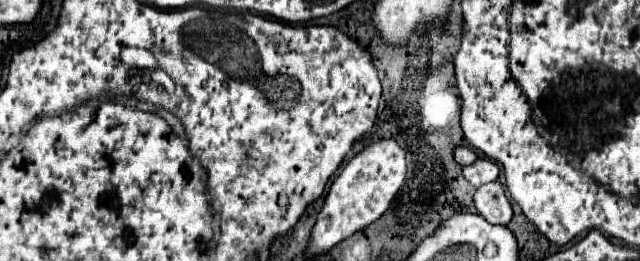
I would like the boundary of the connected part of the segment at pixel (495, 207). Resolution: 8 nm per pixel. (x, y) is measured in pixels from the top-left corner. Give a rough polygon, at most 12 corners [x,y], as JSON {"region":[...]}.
{"region":[[499,182],[477,188],[475,208],[491,224],[509,224],[513,208]]}

